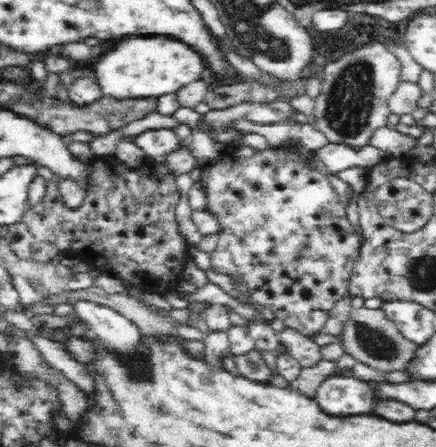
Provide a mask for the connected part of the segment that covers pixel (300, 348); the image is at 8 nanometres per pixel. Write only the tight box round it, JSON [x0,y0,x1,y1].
[277,327,321,367]

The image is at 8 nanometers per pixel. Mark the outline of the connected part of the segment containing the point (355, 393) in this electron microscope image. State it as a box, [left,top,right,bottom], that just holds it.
[316,373,383,416]

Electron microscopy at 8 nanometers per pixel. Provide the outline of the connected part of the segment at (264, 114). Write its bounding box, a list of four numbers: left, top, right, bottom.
[205,98,298,126]

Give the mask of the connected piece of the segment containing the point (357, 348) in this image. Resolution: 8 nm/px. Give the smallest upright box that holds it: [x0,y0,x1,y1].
[338,308,420,373]

